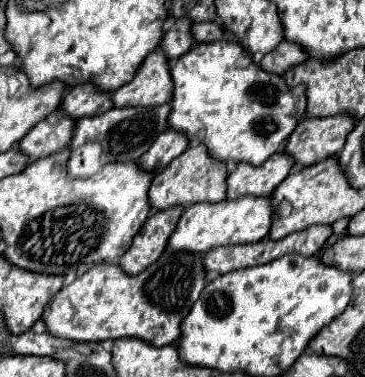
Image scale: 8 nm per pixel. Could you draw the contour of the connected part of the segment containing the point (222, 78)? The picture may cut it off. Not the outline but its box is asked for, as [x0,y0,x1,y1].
[169,39,305,165]

